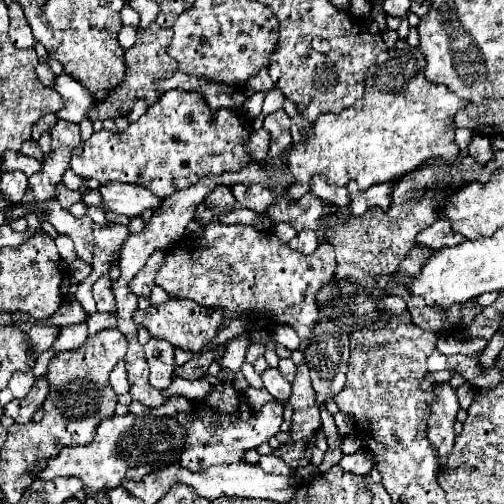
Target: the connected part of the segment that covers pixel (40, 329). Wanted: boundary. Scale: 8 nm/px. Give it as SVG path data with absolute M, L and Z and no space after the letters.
M16 323L16 327L26 329L26 333L32 337L32 345L36 347L36 355L44 353L46 349L52 347L52 343L56 341L56 329L54 325L24 325L24 323Z

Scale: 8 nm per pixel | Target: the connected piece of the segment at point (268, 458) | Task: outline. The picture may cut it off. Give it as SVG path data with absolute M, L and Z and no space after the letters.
M270 453L270 455L264 455L260 459L260 467L268 473L278 473L278 475L292 475L292 467L286 465L276 453Z

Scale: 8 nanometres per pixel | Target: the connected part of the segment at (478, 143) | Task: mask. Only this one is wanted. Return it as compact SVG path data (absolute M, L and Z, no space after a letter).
M474 133L472 135L472 141L468 145L468 153L476 159L476 161L490 161L494 157L492 153L492 147L490 147L490 141L486 137L482 137L480 133Z

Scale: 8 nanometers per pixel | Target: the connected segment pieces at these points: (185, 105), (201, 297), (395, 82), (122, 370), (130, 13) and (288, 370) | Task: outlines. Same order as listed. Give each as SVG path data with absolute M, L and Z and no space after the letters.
M166 91L148 111L122 133L102 129L86 143L72 149L70 167L84 179L128 181L150 189L158 199L166 199L180 189L188 189L200 177L240 171L252 163L246 143L252 135L250 121L236 111L212 111L196 91Z
M214 217L200 237L182 237L168 249L164 263L160 265L154 283L162 287L170 297L192 299L202 307L222 307L224 323L222 329L236 317L246 317L250 321L250 329L258 331L264 327L290 325L302 339L308 339L314 325L320 321L316 309L316 293L324 281L330 281L336 269L334 249L330 243L322 243L316 253L304 255L300 251L290 249L280 243L280 239L272 231L258 231L250 225L224 225L218 217Z
M396 41L394 47L380 53L376 65L370 67L366 73L364 97L338 115L320 115L314 123L314 135L304 143L294 143L290 147L286 163L294 177L294 183L287 189L288 195L294 200L300 199L310 191L310 179L314 175L324 175L330 185L346 185L348 181L356 181L360 191L366 191L374 183L400 179L428 161L454 163L458 159L460 149L454 143L452 121L454 115L468 105L468 101L452 93L446 85L430 83L424 77L424 65L426 61L420 49L410 47L406 41Z
M120 359L116 363L116 367L110 373L110 385L112 389L116 389L118 395L124 395L130 391L130 383L128 383L128 373L126 373L126 361Z
M124 5L124 9L122 9L120 17L122 17L122 23L124 23L124 25L138 27L138 23L140 23L140 15L138 15L130 5Z
M280 359L280 363L278 363L278 371L282 373L282 377L284 377L286 381L294 381L296 365L292 363L292 359Z

